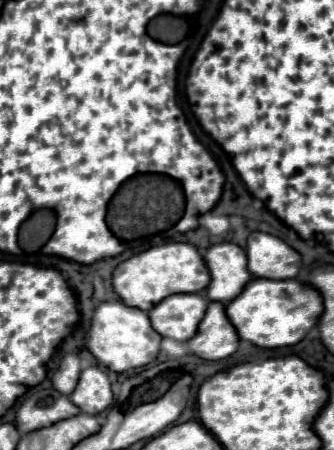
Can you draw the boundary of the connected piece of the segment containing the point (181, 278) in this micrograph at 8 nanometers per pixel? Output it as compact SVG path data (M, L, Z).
M166 243L150 247L148 251L142 251L120 263L112 273L112 287L122 303L142 311L152 309L156 303L174 293L202 293L208 283L210 275L206 265L196 247L188 243Z

